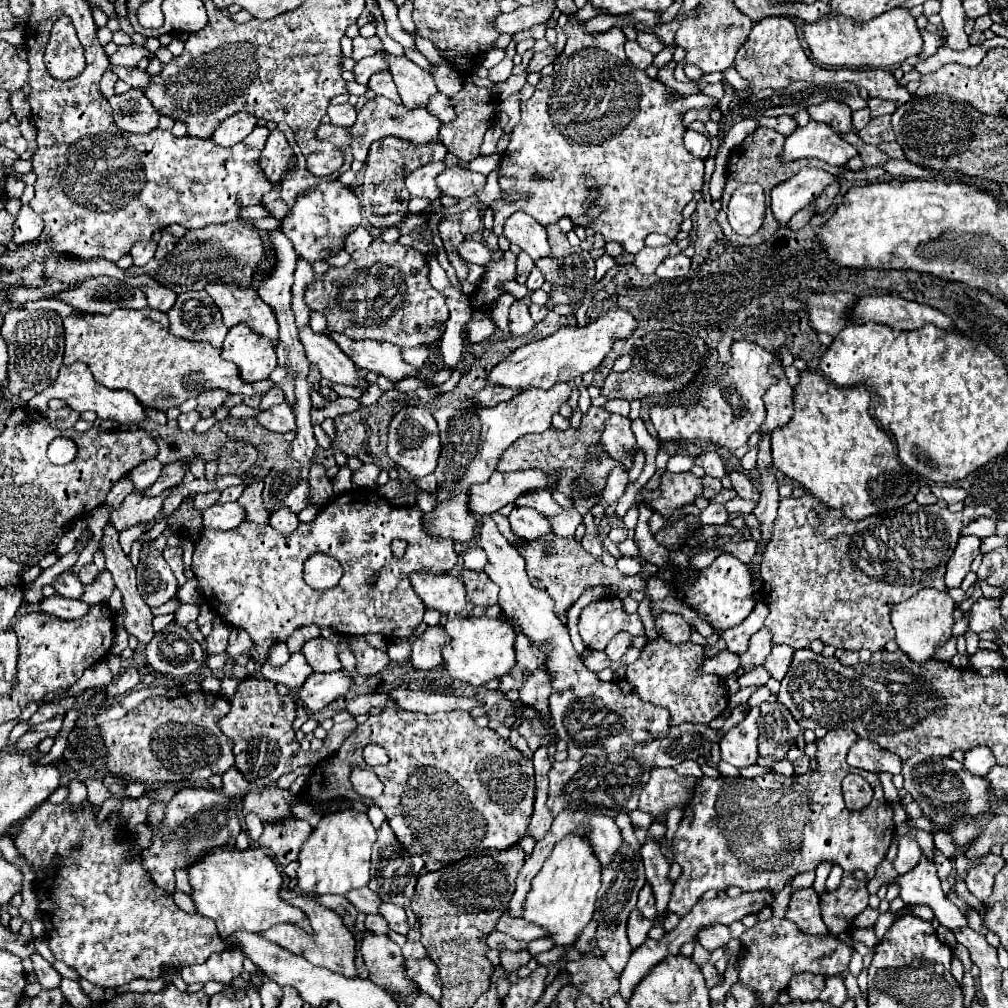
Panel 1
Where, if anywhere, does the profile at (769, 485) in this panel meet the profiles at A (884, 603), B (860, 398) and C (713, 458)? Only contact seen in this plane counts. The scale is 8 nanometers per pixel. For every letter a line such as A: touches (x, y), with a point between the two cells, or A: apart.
A: touches (772, 526)
B: touches (771, 452)
C: apart

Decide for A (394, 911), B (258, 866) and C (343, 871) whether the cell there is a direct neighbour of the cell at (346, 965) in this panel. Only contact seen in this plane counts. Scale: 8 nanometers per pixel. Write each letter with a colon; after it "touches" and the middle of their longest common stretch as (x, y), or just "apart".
A: apart
B: touches (290, 923)
C: touches (305, 893)

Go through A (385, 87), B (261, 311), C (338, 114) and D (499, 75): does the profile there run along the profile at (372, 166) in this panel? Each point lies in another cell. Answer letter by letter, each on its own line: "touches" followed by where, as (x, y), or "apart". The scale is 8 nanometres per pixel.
A: apart
B: apart
C: apart
D: apart

